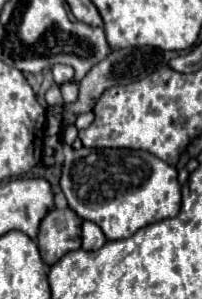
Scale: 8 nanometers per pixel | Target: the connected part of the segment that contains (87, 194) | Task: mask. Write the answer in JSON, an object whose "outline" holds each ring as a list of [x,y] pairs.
{"outline":[[[63,143],[63,173],[61,173],[61,189],[69,201],[69,207],[87,221],[97,223],[109,241],[127,239],[141,227],[163,221],[167,217],[175,217],[181,209],[181,185],[177,181],[177,169],[161,161],[159,157],[147,151],[131,151],[131,149],[71,149]]]}

